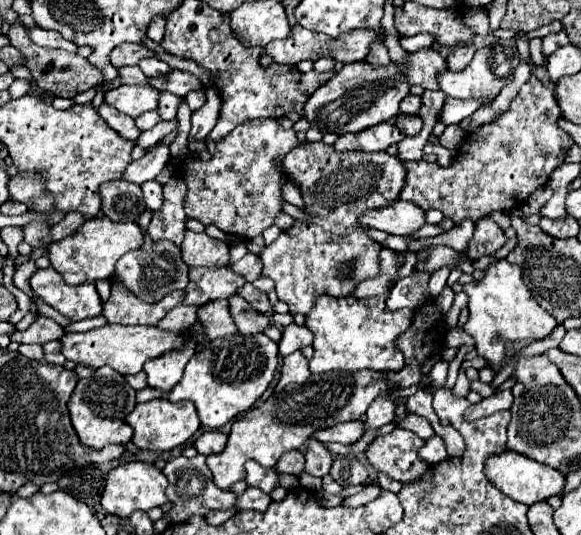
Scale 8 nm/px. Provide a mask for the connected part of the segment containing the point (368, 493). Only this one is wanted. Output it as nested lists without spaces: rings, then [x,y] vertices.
[[[377,485],[366,486],[361,492],[343,499],[342,505],[356,508],[375,500],[381,494],[381,487]]]

